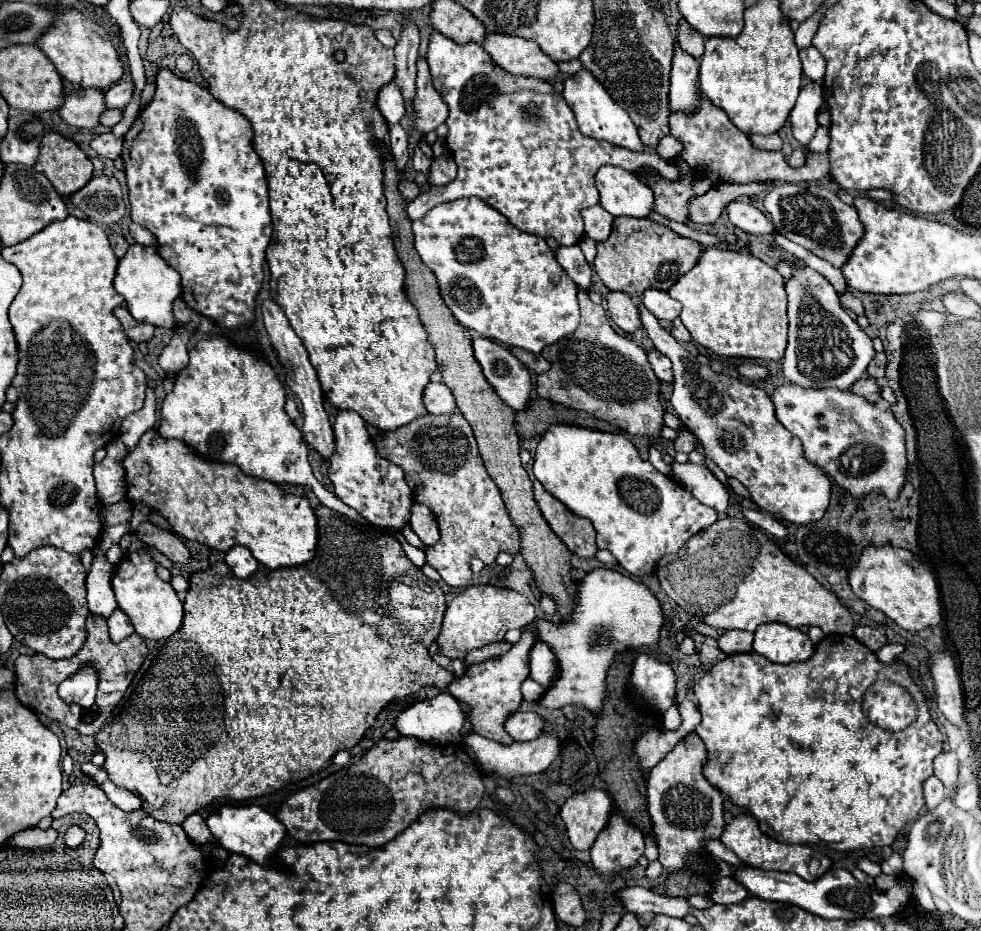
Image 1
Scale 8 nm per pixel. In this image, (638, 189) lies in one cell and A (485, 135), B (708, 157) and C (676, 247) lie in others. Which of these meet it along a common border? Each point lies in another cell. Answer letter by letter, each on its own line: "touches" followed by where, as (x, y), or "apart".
A: touches (605, 164)
B: touches (647, 187)
C: touches (631, 216)

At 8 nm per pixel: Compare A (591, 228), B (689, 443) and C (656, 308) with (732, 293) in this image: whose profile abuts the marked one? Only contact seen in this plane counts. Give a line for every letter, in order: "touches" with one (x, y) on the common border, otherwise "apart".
A: apart
B: apart
C: touches (677, 301)

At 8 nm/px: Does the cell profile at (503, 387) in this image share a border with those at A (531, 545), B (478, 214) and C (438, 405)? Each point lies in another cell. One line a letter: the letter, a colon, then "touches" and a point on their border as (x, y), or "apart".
A: touches (486, 379)
B: touches (492, 340)
C: apart

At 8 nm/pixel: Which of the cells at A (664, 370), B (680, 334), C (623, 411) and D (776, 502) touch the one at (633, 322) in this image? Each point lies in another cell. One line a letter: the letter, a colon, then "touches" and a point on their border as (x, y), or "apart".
A: apart
B: apart
C: touches (606, 311)
D: touches (639, 313)

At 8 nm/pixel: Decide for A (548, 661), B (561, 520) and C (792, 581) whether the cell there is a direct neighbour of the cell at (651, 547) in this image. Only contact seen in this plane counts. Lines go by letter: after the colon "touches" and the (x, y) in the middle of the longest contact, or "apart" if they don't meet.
A: apart
B: touches (570, 510)
C: touches (684, 545)

